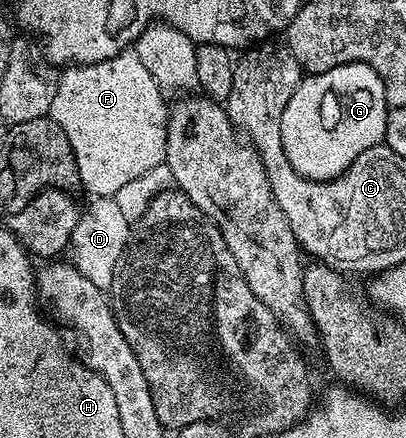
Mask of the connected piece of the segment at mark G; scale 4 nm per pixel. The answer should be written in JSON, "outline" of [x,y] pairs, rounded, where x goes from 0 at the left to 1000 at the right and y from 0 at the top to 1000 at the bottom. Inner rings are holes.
{"outline":[[[855,144],[833,148],[810,162],[781,171],[751,169],[741,178],[734,203],[704,231],[704,249],[695,249],[690,269],[690,320],[704,340],[704,358],[714,358],[714,377],[756,409],[803,413],[833,402],[901,340],[921,340],[948,324],[946,306],[956,292],[956,242],[951,240],[951,203],[941,194],[941,176],[911,158],[906,144]]]}

